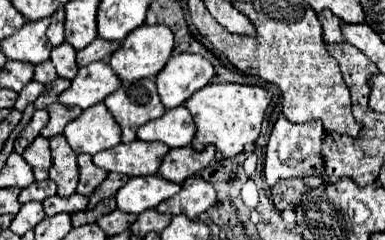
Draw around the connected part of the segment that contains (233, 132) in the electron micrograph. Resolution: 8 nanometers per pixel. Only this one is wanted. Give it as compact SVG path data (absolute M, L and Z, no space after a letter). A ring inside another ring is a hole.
M207 84L199 94L193 94L185 108L191 112L197 132L191 140L195 150L203 150L207 144L217 148L217 158L233 158L245 150L247 144L253 144L259 136L265 110L271 102L271 92L261 86L243 86L243 84Z

